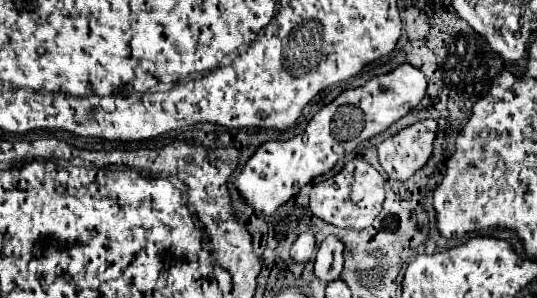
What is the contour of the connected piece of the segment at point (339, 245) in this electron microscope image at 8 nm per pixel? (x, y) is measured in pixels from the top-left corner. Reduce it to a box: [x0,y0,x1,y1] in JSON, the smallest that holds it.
[315,234,343,282]

